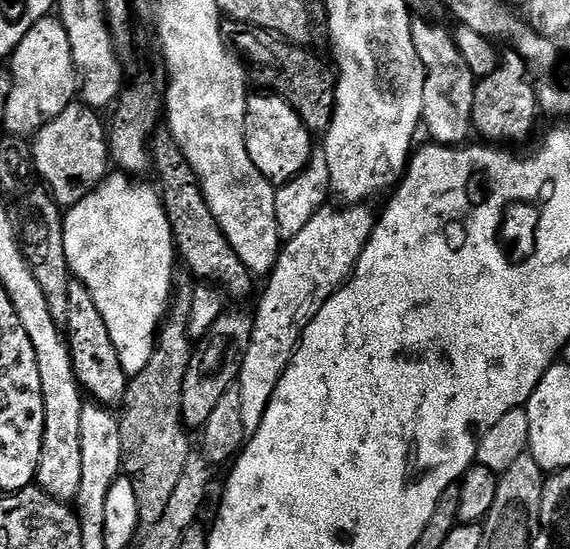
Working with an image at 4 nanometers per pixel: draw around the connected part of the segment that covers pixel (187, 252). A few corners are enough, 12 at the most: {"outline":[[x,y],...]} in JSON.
{"outline":[[171,133],[153,136],[155,184],[179,260],[229,298],[254,275]]}

